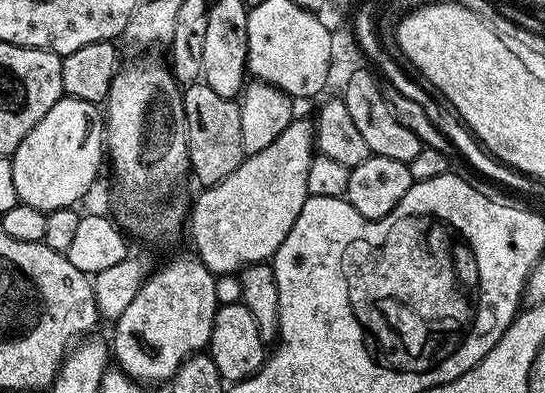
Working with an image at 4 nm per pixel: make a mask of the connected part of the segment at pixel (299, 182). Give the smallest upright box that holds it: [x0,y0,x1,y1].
[186,119,316,274]

